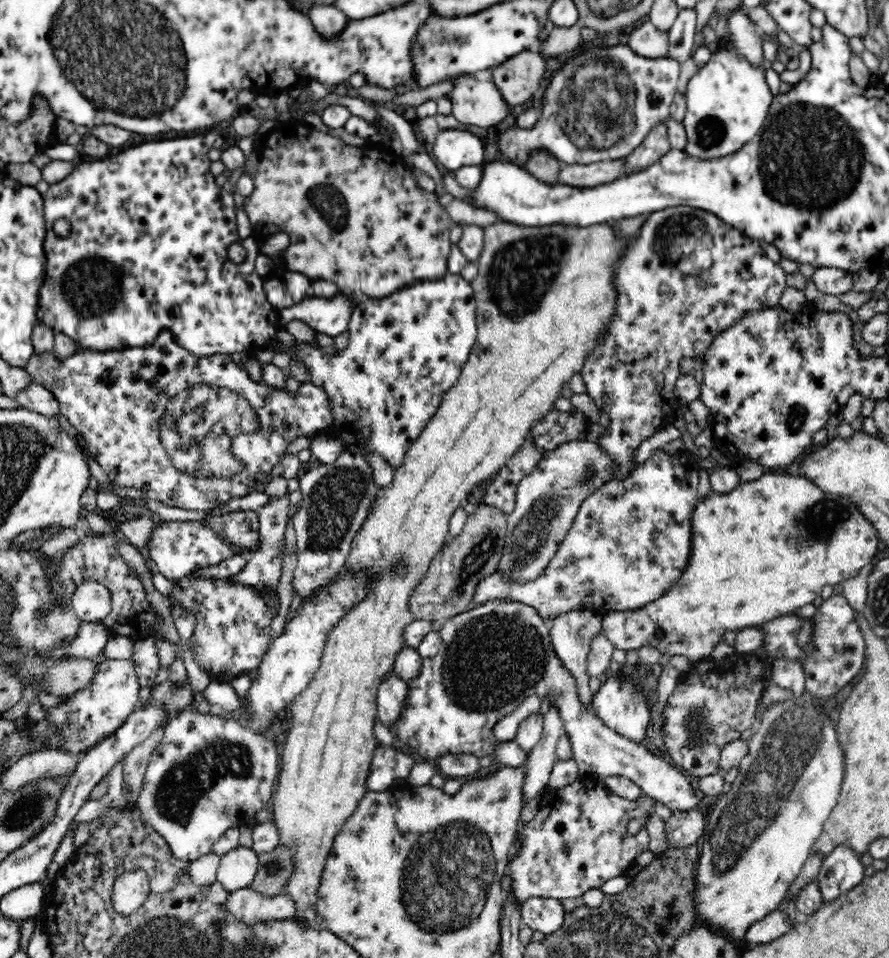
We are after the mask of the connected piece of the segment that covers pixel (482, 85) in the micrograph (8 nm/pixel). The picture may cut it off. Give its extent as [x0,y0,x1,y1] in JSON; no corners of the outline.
[450,70,510,130]

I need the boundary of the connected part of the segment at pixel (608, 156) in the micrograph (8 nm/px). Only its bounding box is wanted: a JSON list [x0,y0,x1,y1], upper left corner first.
[495,44,679,166]

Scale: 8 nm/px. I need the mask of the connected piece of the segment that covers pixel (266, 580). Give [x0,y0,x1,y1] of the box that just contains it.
[231,458,320,586]

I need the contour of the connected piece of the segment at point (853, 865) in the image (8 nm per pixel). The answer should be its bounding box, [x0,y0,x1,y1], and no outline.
[816,843,864,901]

